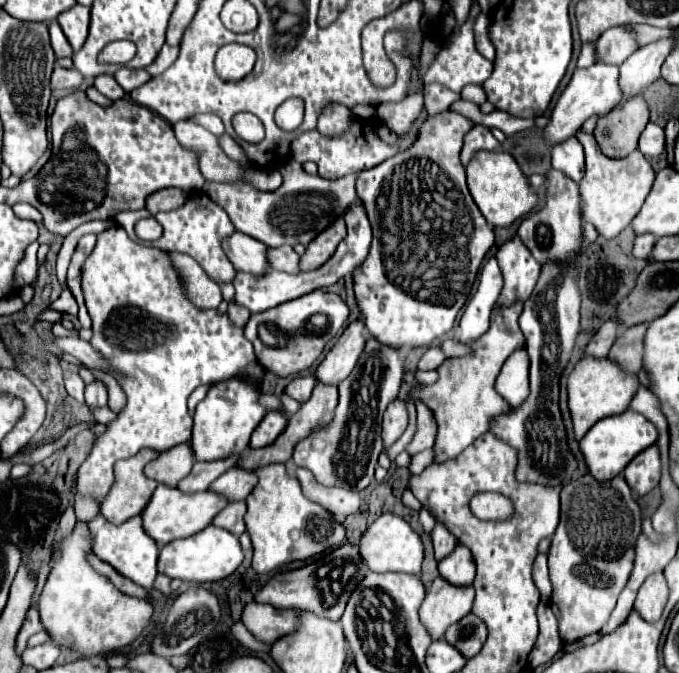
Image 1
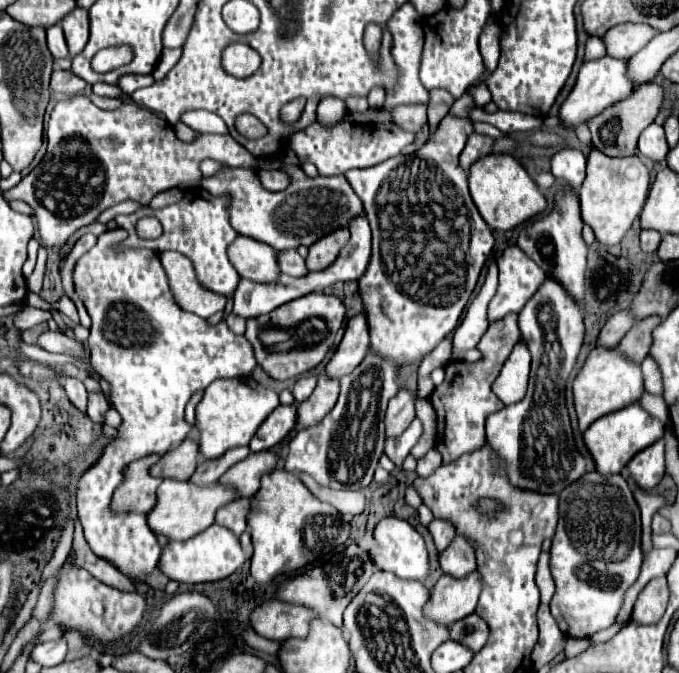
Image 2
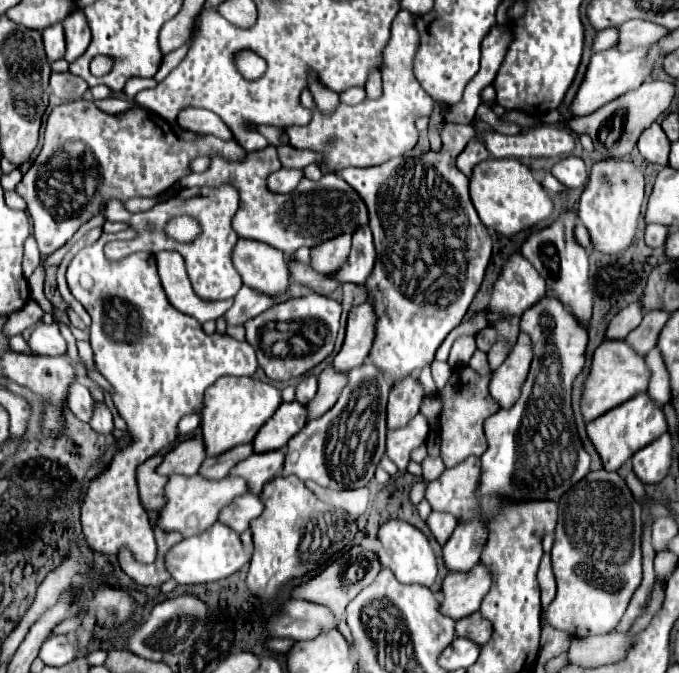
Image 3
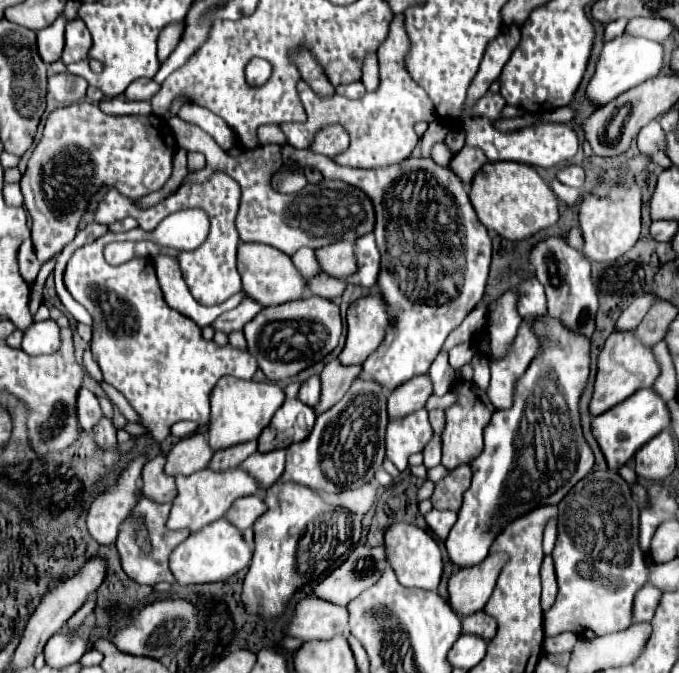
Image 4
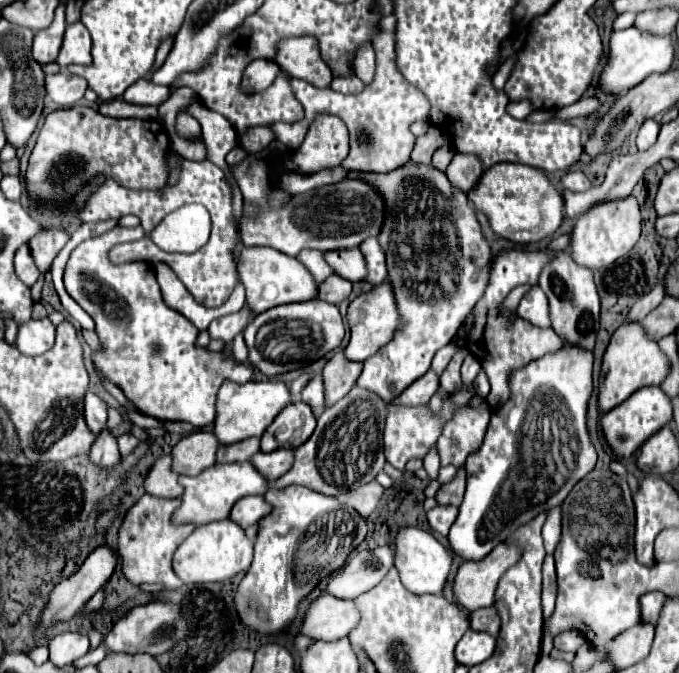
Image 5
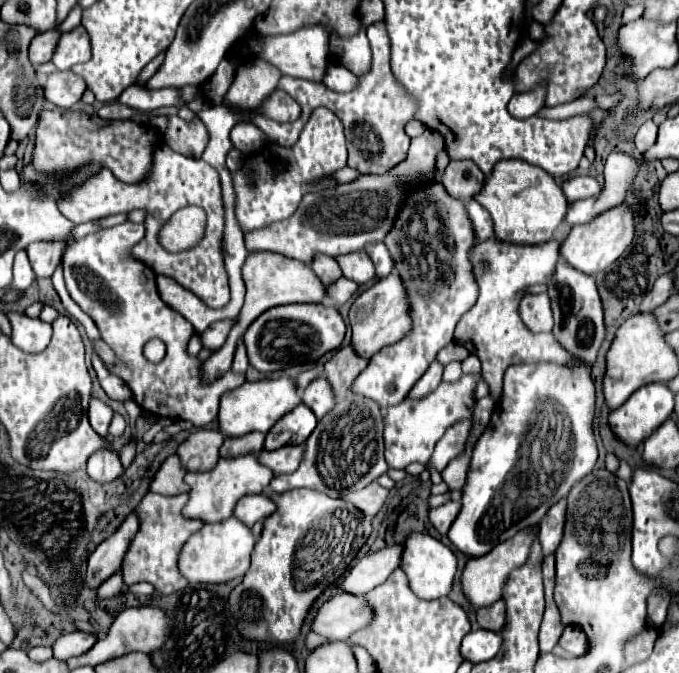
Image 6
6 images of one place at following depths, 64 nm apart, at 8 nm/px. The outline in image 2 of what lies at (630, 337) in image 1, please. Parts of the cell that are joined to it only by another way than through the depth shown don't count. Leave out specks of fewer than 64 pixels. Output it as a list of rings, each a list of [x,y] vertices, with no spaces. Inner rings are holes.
[[[650,316],[650,318],[636,322],[616,346],[618,352],[622,352],[624,356],[630,356],[630,360],[636,364],[642,364],[642,360],[648,356],[652,330],[654,326],[658,326],[658,322],[660,322],[658,316]]]

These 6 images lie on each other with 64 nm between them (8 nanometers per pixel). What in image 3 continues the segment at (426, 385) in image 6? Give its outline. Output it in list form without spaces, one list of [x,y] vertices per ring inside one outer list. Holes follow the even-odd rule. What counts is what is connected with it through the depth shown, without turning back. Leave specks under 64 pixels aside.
[[[404,378],[402,382],[394,384],[388,402],[388,428],[396,430],[406,426],[406,422],[418,414],[422,398],[424,390],[416,378]]]

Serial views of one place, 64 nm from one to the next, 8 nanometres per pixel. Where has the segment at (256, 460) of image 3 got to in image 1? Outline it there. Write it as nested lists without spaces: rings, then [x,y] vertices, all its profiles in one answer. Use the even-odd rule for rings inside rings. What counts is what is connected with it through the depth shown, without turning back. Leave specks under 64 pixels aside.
[[[234,466],[228,472],[224,472],[218,480],[214,480],[208,490],[228,498],[228,502],[236,502],[236,500],[244,500],[252,492],[256,482],[258,480],[254,470],[242,470]]]

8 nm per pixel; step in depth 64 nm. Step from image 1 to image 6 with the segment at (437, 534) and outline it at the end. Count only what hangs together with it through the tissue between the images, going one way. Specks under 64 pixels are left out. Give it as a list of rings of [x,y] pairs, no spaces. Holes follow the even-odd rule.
[[[446,502],[446,504],[430,510],[430,522],[440,534],[448,534],[448,530],[450,530],[452,522],[456,520],[458,512],[460,512],[458,502]]]

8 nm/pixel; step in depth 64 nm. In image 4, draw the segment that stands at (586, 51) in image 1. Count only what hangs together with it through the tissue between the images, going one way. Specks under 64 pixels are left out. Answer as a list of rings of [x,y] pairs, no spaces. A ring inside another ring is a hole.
[[[628,20],[610,22],[610,24],[604,28],[604,42],[610,42],[610,40],[618,38],[618,36],[624,32],[624,28],[626,28],[626,22],[628,22]]]

